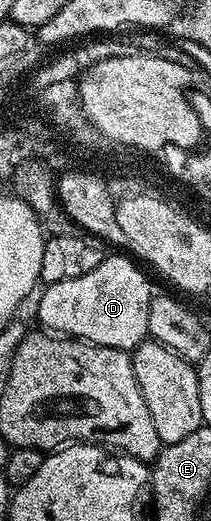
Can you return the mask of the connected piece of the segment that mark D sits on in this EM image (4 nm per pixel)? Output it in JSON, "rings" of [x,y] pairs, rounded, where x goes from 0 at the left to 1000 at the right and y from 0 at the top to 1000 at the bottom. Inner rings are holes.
{"rings":[[[569,488],[536,495],[531,489],[502,491],[483,507],[464,507],[445,522],[408,522],[408,530],[213,547],[209,566],[171,587],[171,603],[209,624],[194,628],[284,645],[441,656],[455,664],[611,676],[640,672],[706,647],[701,593],[730,555],[701,543],[697,530],[659,518],[668,512],[621,493],[607,495]]]}

